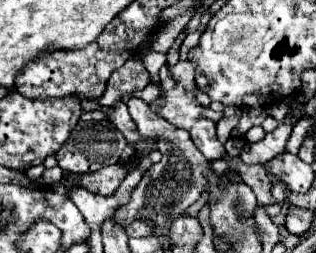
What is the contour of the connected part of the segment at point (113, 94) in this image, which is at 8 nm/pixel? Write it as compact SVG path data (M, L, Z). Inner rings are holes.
M135 56L111 74L105 92L95 102L101 106L110 107L120 100L123 94L133 94L137 90L143 90L147 84L149 84L149 72L145 70L141 58Z

